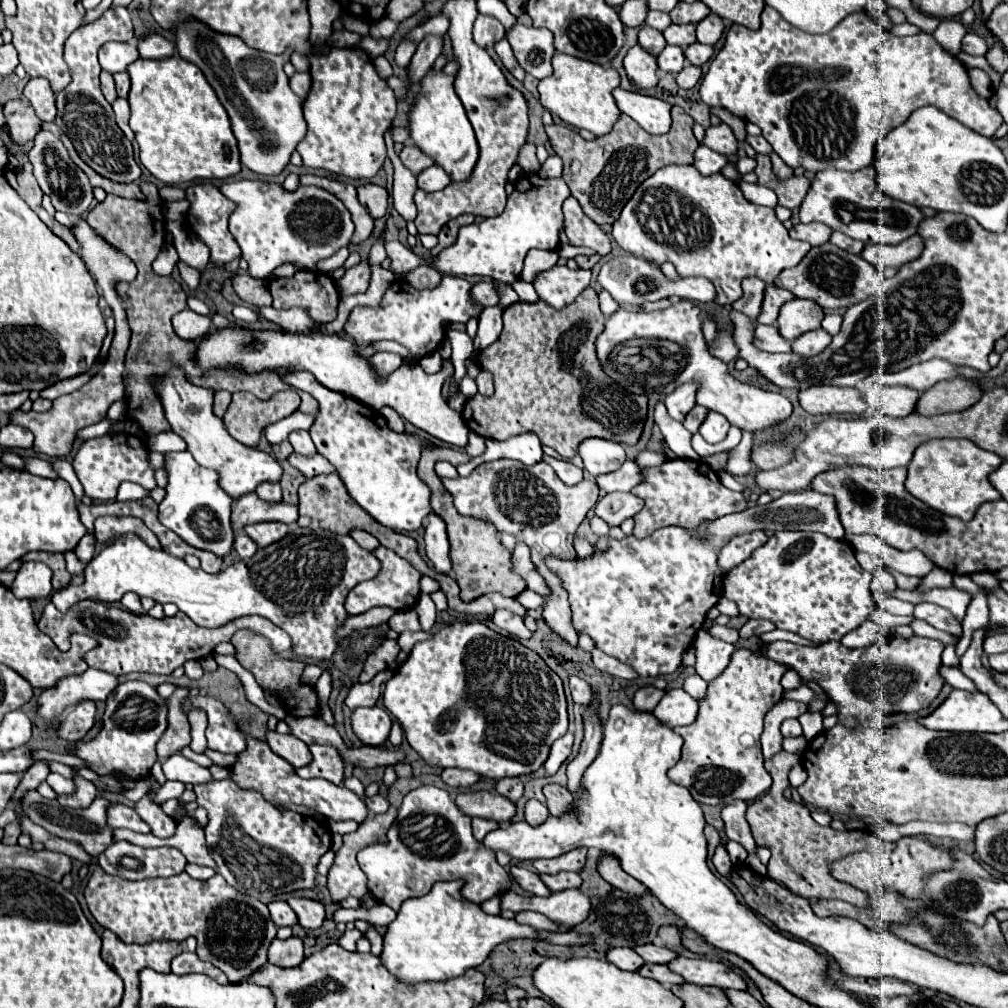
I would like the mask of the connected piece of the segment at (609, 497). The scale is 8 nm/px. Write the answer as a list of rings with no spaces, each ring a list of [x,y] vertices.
[[[607,493],[595,505],[595,515],[605,519],[609,525],[621,525],[627,517],[637,515],[641,509],[643,501],[633,493]]]

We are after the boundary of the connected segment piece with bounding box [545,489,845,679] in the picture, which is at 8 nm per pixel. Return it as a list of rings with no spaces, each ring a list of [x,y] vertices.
[[[805,489],[803,493],[783,493],[779,499],[767,505],[751,505],[743,511],[723,515],[713,521],[703,521],[689,533],[683,527],[669,525],[657,529],[645,539],[627,535],[621,541],[609,537],[609,547],[605,551],[593,551],[589,557],[559,559],[547,555],[545,565],[561,579],[561,585],[569,593],[573,627],[577,633],[585,633],[593,639],[595,647],[607,655],[617,657],[621,663],[637,671],[639,677],[659,677],[671,675],[681,665],[681,655],[691,647],[697,631],[703,627],[707,611],[717,605],[723,595],[725,571],[719,567],[719,551],[739,533],[753,531],[819,531],[833,539],[843,539],[843,525],[835,511],[833,497]]]

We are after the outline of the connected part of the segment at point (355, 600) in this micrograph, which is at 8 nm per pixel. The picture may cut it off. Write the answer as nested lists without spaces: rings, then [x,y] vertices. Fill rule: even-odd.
[[[380,545],[373,554],[381,562],[381,573],[377,577],[373,577],[371,581],[363,581],[359,583],[355,589],[349,591],[347,595],[347,603],[345,609],[349,615],[359,615],[375,605],[389,605],[395,609],[409,609],[415,605],[417,597],[419,597],[419,579],[421,573],[417,571],[407,561],[400,558],[395,552]]]

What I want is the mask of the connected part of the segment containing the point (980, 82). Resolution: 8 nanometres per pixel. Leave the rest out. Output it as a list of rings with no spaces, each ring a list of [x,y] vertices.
[[[969,69],[971,87],[977,91],[977,95],[989,99],[991,97],[991,79],[983,69]]]

